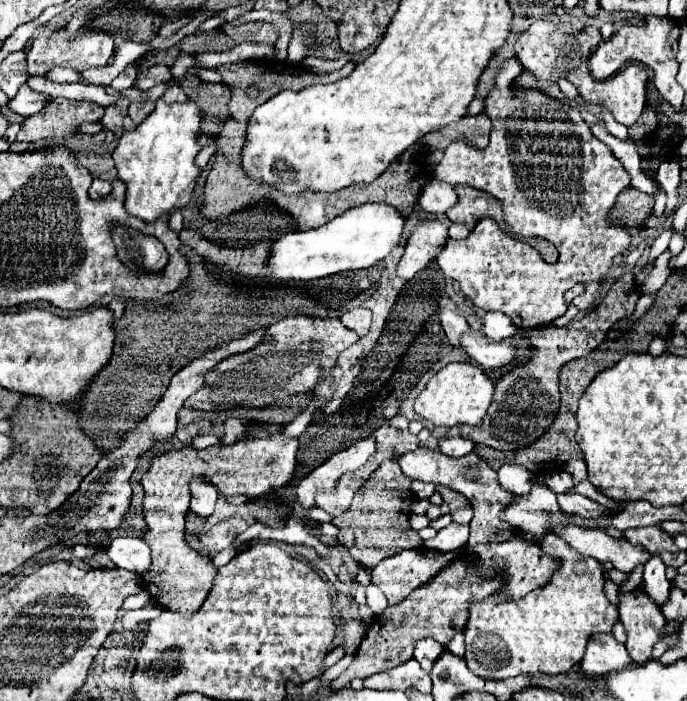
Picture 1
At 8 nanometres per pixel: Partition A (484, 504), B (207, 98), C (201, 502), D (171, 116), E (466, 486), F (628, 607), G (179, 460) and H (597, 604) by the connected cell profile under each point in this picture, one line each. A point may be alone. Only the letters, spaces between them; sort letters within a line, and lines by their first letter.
A E
B
C
D
F
G
H

